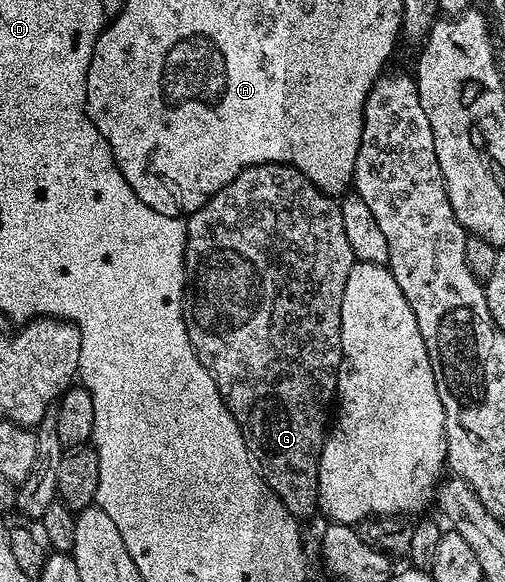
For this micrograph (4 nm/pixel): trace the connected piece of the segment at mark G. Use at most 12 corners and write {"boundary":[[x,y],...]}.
{"boundary":[[242,169],[186,218],[189,343],[319,509],[355,266],[340,202]]}

